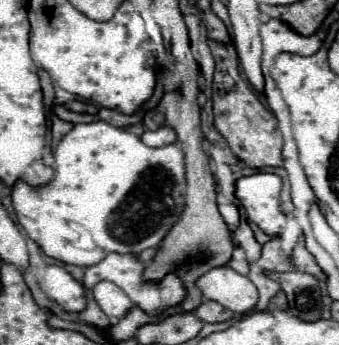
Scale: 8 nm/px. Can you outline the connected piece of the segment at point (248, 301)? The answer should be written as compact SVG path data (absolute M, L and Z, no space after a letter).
M228 266L212 268L198 280L198 288L202 290L204 298L214 300L236 314L252 310L258 302L256 286Z

